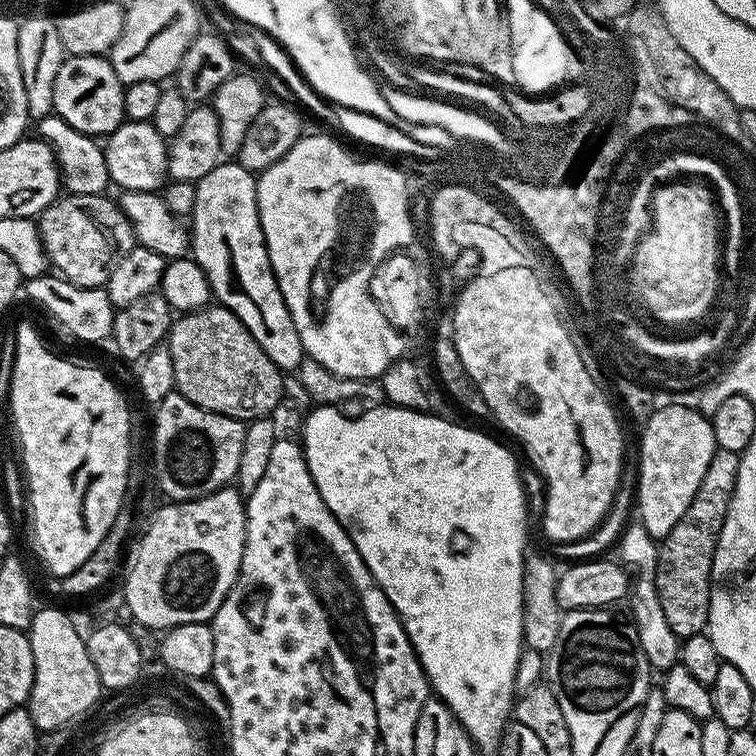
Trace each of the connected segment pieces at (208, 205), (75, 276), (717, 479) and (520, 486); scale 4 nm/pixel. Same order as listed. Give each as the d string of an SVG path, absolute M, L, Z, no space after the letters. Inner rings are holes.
M221 162L206 178L195 181L190 256L202 266L213 297L241 319L267 357L281 370L296 370L306 353L268 257L258 214L256 182L257 177L238 162Z
M66 195L40 212L37 228L49 265L64 279L83 288L107 285L110 270L122 257L137 247L136 232L115 199L98 195Z
M717 448L714 458L710 458L710 466L706 466L706 475L702 477L702 486L698 486L698 494L694 494L694 502L690 502L690 510L686 510L686 514L682 514L682 518L678 522L678 526L674 526L674 530L670 530L670 534L666 534L666 538L659 541L658 544L660 550L660 561L656 563L656 589L658 590L658 598L662 602L662 610L666 613L666 623L670 626L670 630L674 630L674 634L680 637L681 641L689 640L692 636L701 635L701 633L703 633L708 626L708 615L710 614L710 590L712 589L712 567L714 566L714 550L718 546L718 538L722 534L722 522L726 522L726 510L730 510L730 498L734 498L734 486L738 482L739 465L740 453Z
M316 406L304 420L304 461L322 494L322 502L334 514L334 518L346 530L354 542L362 562L370 570L376 585L386 594L390 606L398 614L406 634L416 651L418 662L429 689L458 718L477 749L495 753L500 747L505 731L513 719L514 705L518 699L516 671L518 658L524 653L524 543L528 540L528 504L524 501L524 484L516 469L516 460L495 440L476 428L443 420L440 416L428 416L427 411L415 412L409 408L385 406L364 410L359 416L347 416L336 406Z

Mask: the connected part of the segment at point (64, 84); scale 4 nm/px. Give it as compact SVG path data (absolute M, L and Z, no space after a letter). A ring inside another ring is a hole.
M68 56L54 78L55 115L62 117L74 130L93 138L111 136L119 124L125 123L124 90L111 59L104 56Z

